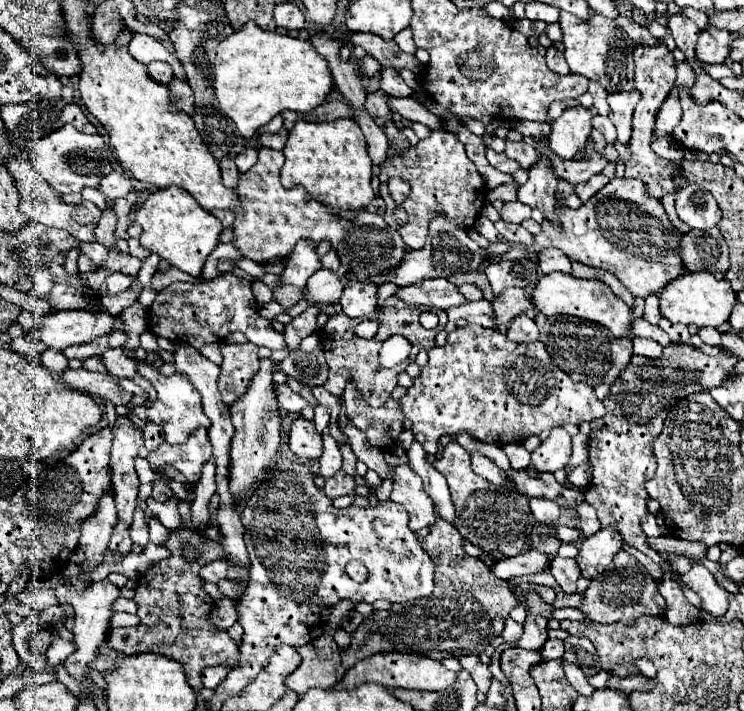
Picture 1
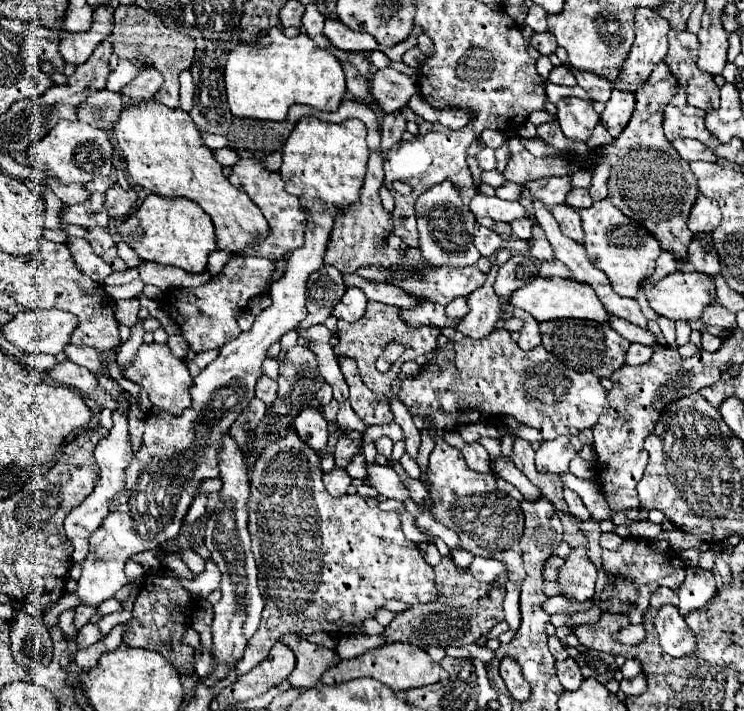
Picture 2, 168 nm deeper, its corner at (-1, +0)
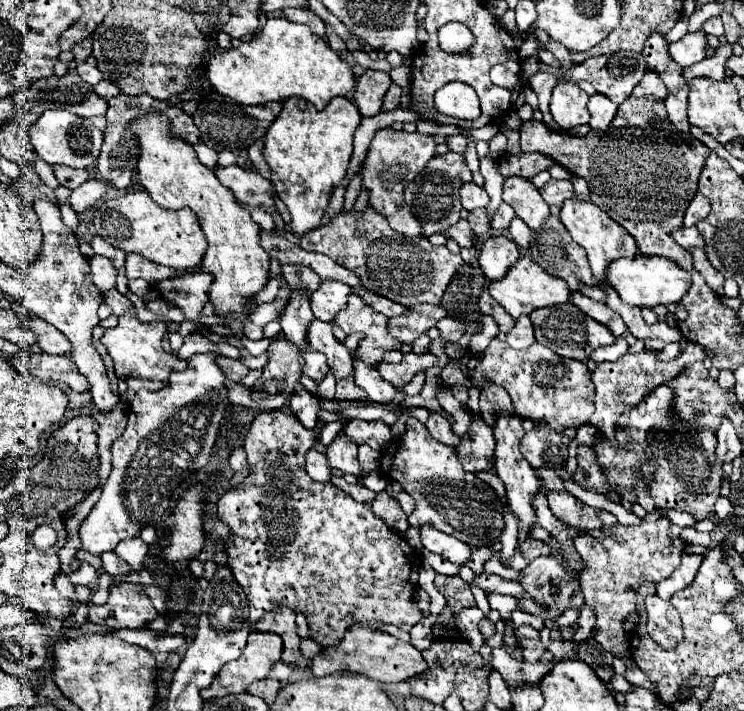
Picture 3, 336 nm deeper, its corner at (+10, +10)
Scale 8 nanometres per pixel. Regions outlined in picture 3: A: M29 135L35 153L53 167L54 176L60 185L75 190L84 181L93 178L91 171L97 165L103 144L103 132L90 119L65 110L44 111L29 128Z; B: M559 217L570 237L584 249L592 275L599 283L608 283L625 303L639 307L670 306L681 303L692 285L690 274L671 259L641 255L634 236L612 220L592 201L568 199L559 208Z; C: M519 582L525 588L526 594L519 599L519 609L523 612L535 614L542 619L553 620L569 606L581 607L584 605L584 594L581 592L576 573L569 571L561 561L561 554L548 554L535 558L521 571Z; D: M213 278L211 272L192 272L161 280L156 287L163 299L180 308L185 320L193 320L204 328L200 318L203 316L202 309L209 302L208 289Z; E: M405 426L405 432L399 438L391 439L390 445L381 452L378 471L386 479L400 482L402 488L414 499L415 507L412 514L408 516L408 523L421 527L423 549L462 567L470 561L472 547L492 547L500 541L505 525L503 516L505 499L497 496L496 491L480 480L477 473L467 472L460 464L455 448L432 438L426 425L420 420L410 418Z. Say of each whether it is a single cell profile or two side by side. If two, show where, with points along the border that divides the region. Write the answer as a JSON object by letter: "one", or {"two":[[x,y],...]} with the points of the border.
{"A":{"two":[[53,167],[56,164],[65,164],[75,168],[87,168],[90,171]]},"B":{"two":[[640,255],[614,259],[607,266],[607,282]]},"C":"one","D":"one","E":{"two":[[420,526],[427,524],[430,527],[435,527],[439,531],[463,540],[471,547]]}}

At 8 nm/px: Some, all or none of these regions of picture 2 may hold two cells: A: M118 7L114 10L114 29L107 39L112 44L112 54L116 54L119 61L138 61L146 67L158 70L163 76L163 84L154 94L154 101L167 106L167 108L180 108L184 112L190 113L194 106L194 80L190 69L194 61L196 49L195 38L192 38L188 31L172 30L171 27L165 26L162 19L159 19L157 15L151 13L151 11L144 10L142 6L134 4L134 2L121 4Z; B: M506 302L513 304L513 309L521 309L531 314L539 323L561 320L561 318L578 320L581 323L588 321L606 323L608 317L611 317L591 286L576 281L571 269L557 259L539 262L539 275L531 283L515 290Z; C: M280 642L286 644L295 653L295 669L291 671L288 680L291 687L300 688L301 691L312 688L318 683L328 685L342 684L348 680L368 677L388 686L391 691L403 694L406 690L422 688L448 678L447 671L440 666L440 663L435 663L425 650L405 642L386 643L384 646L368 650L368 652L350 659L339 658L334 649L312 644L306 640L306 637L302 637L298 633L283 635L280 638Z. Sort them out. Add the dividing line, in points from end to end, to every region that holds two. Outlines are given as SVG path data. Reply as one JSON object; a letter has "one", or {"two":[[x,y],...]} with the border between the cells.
{"A":{"two":[[189,70],[184,70],[178,76],[180,107]]},"B":{"two":[[539,275],[561,276],[575,280]]},"C":{"two":[[342,659],[329,667],[320,676],[320,682]]}}

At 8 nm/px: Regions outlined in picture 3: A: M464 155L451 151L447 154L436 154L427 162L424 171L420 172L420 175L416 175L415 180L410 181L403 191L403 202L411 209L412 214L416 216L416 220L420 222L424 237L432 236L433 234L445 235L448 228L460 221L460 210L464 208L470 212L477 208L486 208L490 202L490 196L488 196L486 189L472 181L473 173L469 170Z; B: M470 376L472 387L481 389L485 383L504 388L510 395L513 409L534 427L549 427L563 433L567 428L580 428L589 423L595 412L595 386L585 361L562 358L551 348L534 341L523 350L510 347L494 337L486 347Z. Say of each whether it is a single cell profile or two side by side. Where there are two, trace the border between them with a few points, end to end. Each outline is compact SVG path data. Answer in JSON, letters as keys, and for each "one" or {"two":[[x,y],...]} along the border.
{"A":{"two":[[471,181],[466,182],[459,189],[460,203],[463,207]]},"B":"one"}

